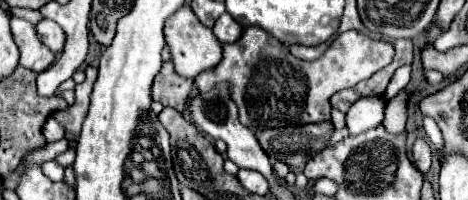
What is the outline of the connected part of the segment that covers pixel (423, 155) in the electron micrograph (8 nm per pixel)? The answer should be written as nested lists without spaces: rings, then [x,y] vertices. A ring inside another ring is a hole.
[[[416,139],[414,141],[414,147],[412,147],[412,153],[414,153],[414,163],[416,163],[416,169],[420,173],[426,173],[432,165],[432,157],[430,157],[430,145],[426,139]]]

